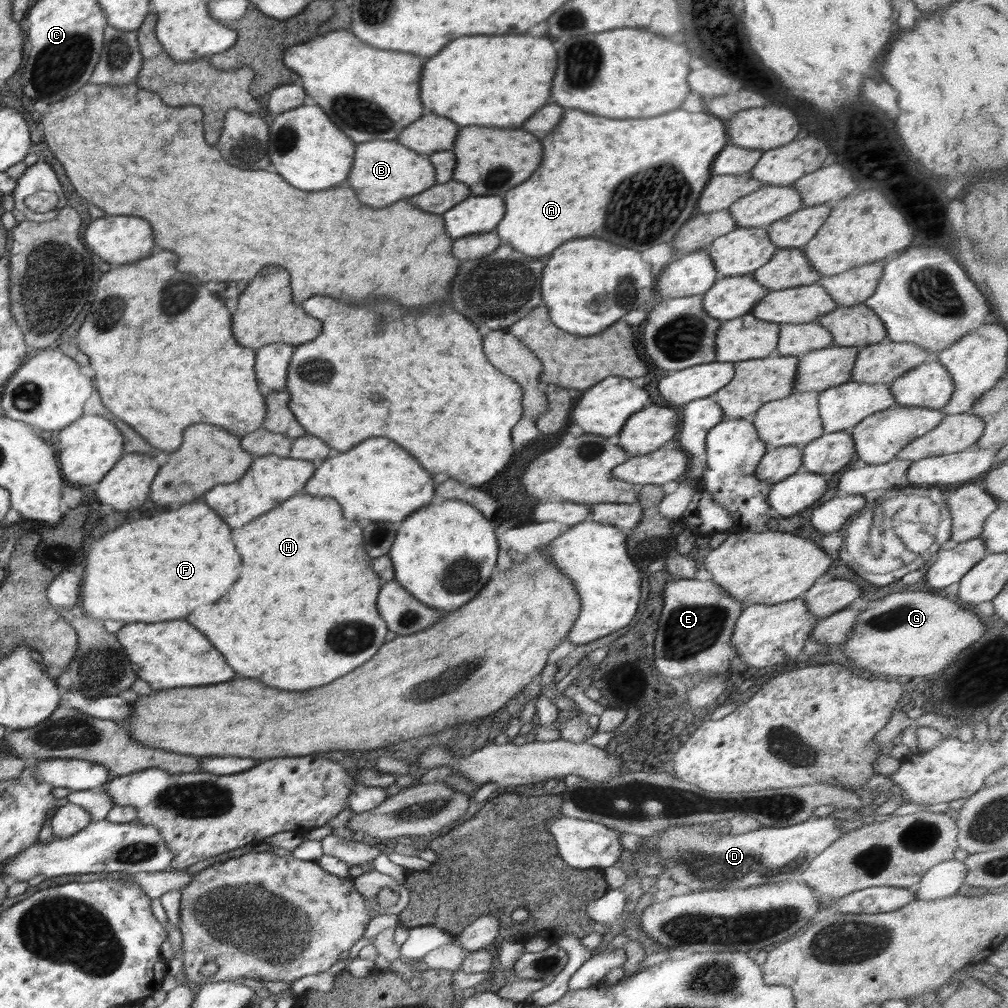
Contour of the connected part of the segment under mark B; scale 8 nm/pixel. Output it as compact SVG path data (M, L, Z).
M374 140L374 142L358 144L354 156L354 168L348 176L348 182L364 204L372 208L384 208L392 202L420 194L426 188L434 186L436 184L434 172L436 169L428 158L408 150L396 140Z

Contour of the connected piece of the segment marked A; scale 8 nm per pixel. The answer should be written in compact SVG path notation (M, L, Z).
M678 108L674 112L666 112L662 116L638 118L638 120L610 120L610 118L594 116L594 114L588 114L588 112L582 112L582 110L578 110L578 112L572 110L572 112L564 114L562 122L546 138L542 138L544 160L540 162L538 170L534 170L530 180L518 184L516 188L512 188L504 196L506 216L502 217L495 229L500 237L501 244L510 244L516 250L524 252L526 256L546 256L546 254L554 252L558 246L562 246L564 242L568 242L572 238L582 238L582 236L596 236L596 238L608 240L608 242L612 242L616 246L628 246L628 248L652 244L656 240L658 242L670 242L678 232L678 229L688 221L688 218L696 214L696 210L694 210L694 208L697 208L696 202L698 202L700 194L702 194L704 187L712 177L710 168L712 168L718 153L729 144L730 138L727 136L724 121L712 116L712 113L700 112L700 114L690 114L690 112L682 110L682 108Z

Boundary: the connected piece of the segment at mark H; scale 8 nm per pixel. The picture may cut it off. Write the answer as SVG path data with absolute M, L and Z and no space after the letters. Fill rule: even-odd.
M292 496L244 528L234 530L232 540L242 556L242 576L222 600L196 608L186 620L204 632L236 674L282 690L318 688L370 660L385 643L389 629L376 610L380 578L370 568L372 558L364 554L362 528L344 520L336 500Z

